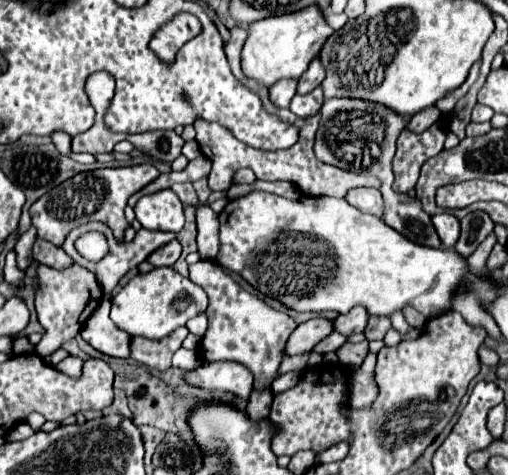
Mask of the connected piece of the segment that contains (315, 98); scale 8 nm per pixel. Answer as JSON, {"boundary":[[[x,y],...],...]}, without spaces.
{"boundary":[[[316,87],[308,95],[294,95],[294,99],[290,103],[290,111],[296,113],[298,117],[310,117],[310,115],[316,115],[320,111],[322,101],[324,101],[322,87]]]}

